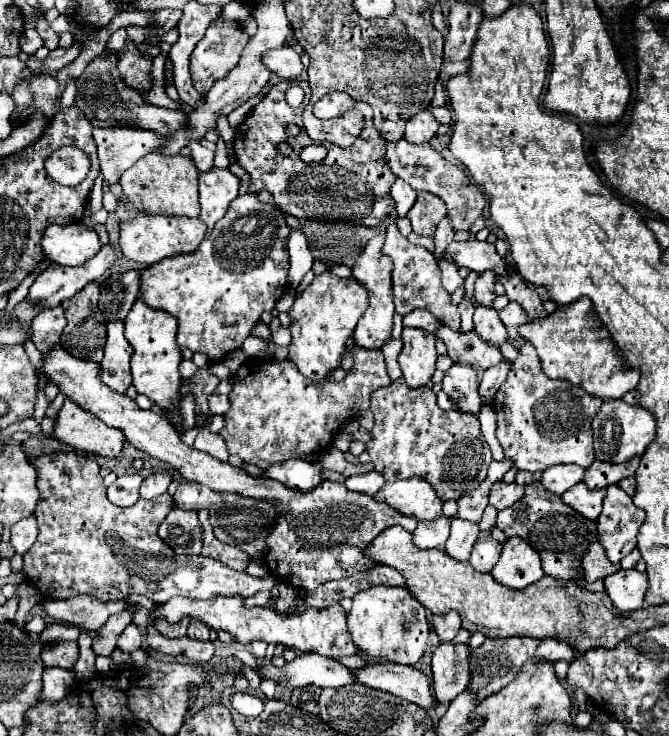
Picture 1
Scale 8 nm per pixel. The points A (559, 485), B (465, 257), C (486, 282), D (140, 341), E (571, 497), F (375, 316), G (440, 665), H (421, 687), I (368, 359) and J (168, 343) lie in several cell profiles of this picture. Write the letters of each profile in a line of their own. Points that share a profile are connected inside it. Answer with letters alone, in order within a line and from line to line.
A
B
C
D J
E
F
G
H
I

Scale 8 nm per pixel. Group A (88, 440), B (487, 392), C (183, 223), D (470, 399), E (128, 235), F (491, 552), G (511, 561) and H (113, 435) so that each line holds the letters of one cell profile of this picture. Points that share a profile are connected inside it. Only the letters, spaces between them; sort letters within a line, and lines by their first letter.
A H
B
C E
D
F
G

